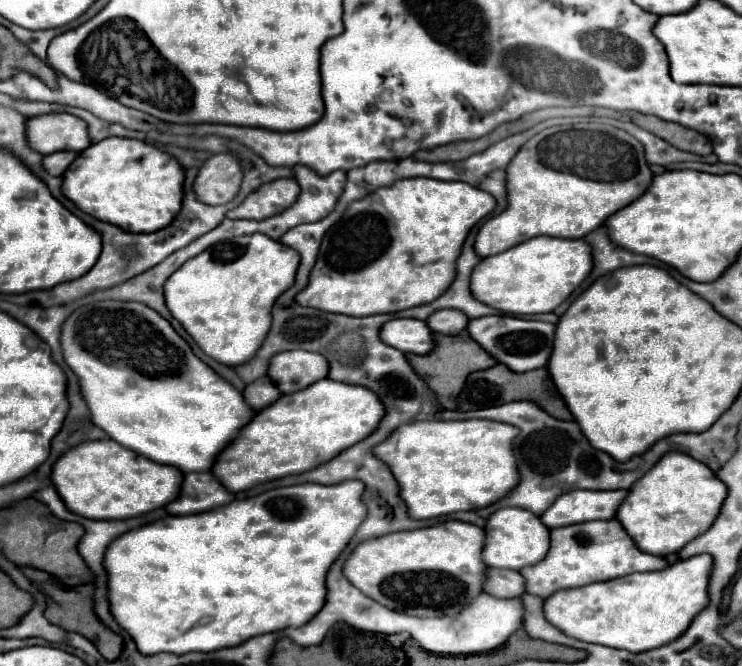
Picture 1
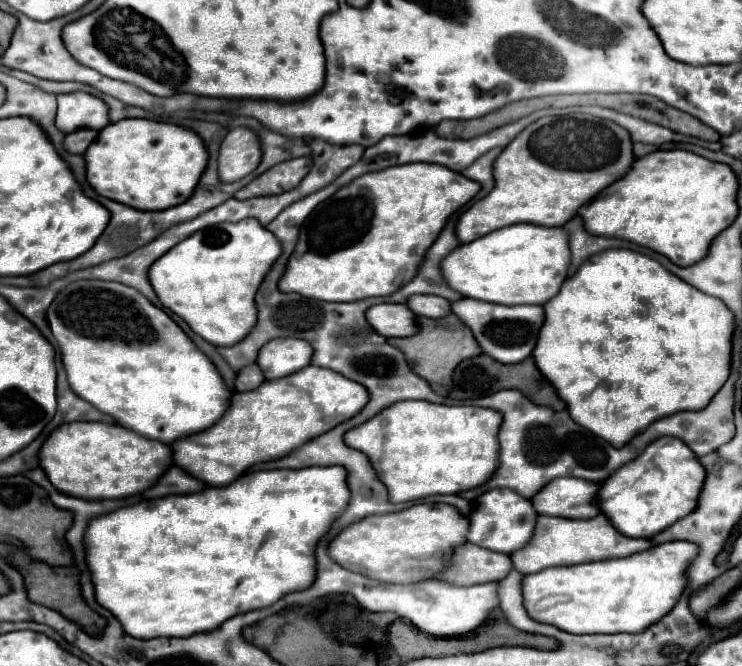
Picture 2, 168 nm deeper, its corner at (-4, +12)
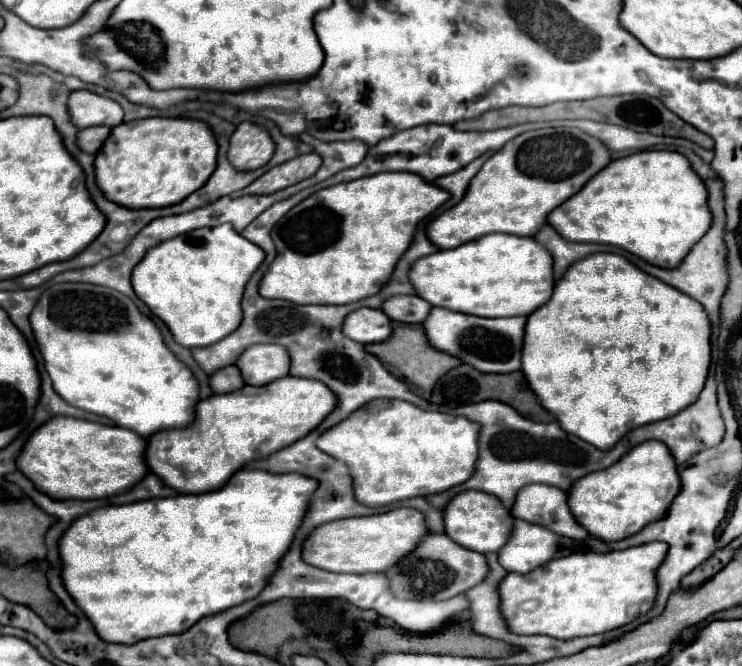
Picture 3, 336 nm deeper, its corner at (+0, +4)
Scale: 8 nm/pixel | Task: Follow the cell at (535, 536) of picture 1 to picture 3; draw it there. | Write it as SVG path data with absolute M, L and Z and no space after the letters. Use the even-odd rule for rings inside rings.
M466 490L454 496L452 502L446 506L444 524L446 524L446 534L456 544L480 554L488 554L488 552L500 552L500 548L508 542L510 532L514 528L514 518L510 510L506 510L496 496L478 490Z

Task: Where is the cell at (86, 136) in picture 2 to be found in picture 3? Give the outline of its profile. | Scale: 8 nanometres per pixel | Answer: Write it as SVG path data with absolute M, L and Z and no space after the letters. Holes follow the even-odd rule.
M92 126L92 128L84 128L78 132L76 144L80 150L84 150L86 154L96 154L100 150L100 146L104 144L104 140L108 138L110 128L106 126Z

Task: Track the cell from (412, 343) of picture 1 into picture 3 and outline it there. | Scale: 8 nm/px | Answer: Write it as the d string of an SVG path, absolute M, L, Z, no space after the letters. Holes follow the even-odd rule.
M358 308L344 320L344 334L360 344L384 342L392 336L392 320L382 310Z

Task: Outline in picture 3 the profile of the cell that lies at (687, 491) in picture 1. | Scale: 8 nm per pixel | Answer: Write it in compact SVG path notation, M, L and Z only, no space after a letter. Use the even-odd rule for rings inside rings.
M648 440L634 446L610 468L576 480L568 490L568 504L576 520L592 536L604 542L616 542L638 534L650 522L662 520L672 500L680 494L680 488L680 474L668 448L658 440Z

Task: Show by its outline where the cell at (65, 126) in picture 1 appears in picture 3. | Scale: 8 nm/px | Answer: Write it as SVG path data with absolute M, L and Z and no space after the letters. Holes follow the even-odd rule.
M88 90L72 92L68 98L68 112L70 120L76 128L90 128L90 126L108 126L114 128L122 122L122 108L98 94L92 94Z

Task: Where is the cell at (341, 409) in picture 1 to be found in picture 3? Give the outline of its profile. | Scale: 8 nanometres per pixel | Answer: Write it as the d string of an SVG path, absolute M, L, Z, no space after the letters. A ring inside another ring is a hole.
M284 376L266 386L244 386L238 392L200 400L196 420L182 430L164 430L146 440L150 470L182 494L202 494L222 488L234 472L310 434L336 408L336 396L326 384L310 378Z

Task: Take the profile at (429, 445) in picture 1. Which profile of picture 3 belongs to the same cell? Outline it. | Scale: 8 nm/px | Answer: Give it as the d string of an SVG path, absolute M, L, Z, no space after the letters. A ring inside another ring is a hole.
M374 400L364 408L356 410L336 428L324 432L318 438L318 448L346 464L354 478L354 494L358 502L380 508L416 496L440 494L464 484L472 476L478 460L478 436L480 424L468 420L466 416L428 412L402 400Z

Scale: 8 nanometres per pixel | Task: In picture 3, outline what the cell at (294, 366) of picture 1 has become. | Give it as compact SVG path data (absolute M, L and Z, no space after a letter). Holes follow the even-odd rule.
M254 344L252 348L246 348L244 354L240 354L236 366L240 368L246 384L260 386L288 376L290 356L284 346Z

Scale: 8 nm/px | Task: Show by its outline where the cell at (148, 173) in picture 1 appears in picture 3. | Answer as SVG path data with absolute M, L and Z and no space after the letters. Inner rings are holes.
M146 118L124 122L110 132L108 140L96 154L94 160L96 184L106 196L106 200L124 204L126 208L166 208L176 202L182 202L210 178L210 174L216 168L216 152L218 144L212 130L208 128L208 124L198 120Z

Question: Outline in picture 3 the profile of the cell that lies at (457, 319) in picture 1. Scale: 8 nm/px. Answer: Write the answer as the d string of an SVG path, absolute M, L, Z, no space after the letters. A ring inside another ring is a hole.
M394 296L382 306L382 310L396 322L422 324L428 318L428 310L432 310L432 306L420 296Z

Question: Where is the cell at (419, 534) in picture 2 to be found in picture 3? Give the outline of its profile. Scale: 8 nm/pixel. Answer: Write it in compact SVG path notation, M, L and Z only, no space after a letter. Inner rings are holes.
M396 508L376 516L344 518L328 522L316 528L304 542L302 558L328 572L348 572L348 574L386 574L392 564L398 564L402 556L408 556L420 540L430 534L424 514L414 508Z

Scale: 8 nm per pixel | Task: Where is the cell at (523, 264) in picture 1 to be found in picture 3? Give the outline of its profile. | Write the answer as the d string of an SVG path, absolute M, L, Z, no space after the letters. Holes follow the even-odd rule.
M486 234L454 250L440 250L410 268L412 284L420 298L432 306L484 316L528 316L546 304L554 290L552 256L532 238L512 234Z

